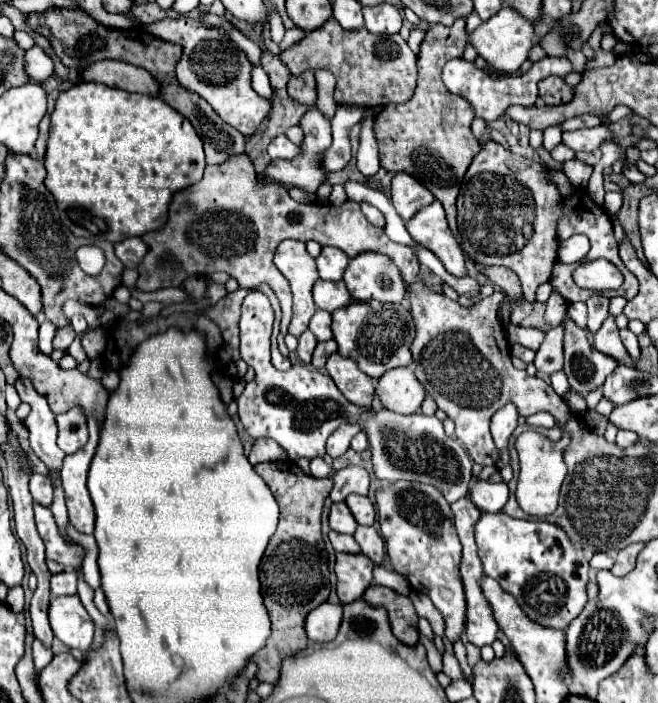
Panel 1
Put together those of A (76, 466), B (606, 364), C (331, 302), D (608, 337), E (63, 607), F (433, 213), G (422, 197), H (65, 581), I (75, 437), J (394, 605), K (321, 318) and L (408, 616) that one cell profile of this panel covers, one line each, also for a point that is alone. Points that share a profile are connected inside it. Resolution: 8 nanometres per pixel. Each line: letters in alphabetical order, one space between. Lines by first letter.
A
B
C
D
E
F
G
H
I
J L
K

